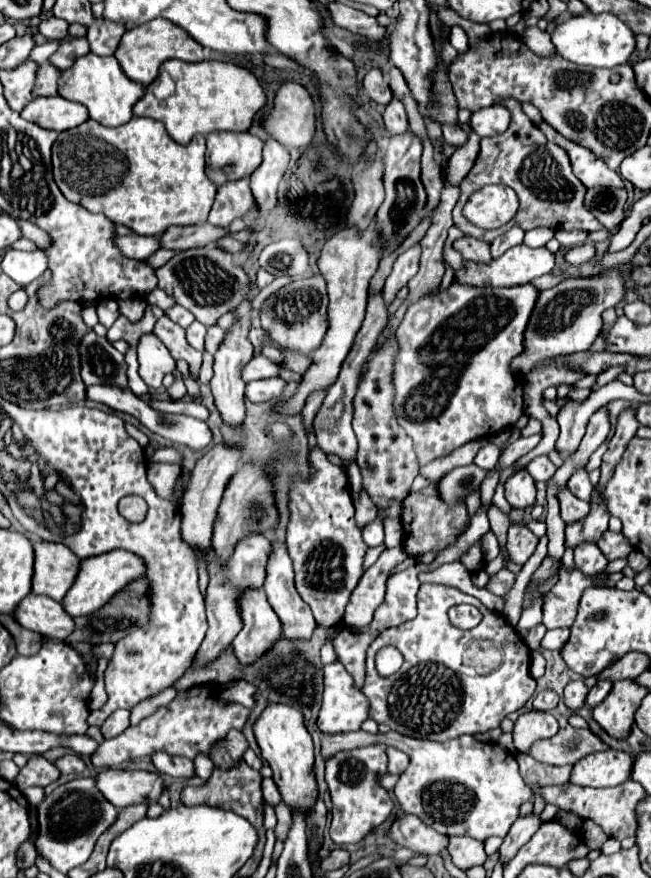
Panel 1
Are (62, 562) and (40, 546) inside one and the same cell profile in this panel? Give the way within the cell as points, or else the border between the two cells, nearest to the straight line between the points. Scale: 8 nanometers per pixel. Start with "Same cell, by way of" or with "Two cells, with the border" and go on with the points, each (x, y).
Same cell, by way of (50, 559)

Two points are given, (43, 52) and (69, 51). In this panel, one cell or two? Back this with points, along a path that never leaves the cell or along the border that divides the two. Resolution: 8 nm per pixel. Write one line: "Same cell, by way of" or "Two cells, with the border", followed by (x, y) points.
Two cells, with the border (48, 62), (48, 60), (51, 58), (51, 55), (54, 55), (59, 50), (62, 41)

